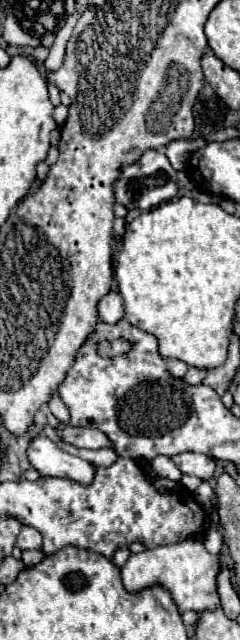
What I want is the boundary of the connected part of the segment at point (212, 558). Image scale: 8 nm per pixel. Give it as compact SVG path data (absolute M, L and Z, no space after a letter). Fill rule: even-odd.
M186 538L182 542L158 546L154 550L144 550L142 554L132 554L128 562L122 566L122 582L128 592L140 592L142 588L148 588L152 584L164 586L180 612L194 610L194 612L204 612L204 610L214 610L220 608L220 596L216 590L216 576L222 570L224 562L220 554L210 554L204 548L202 540Z

